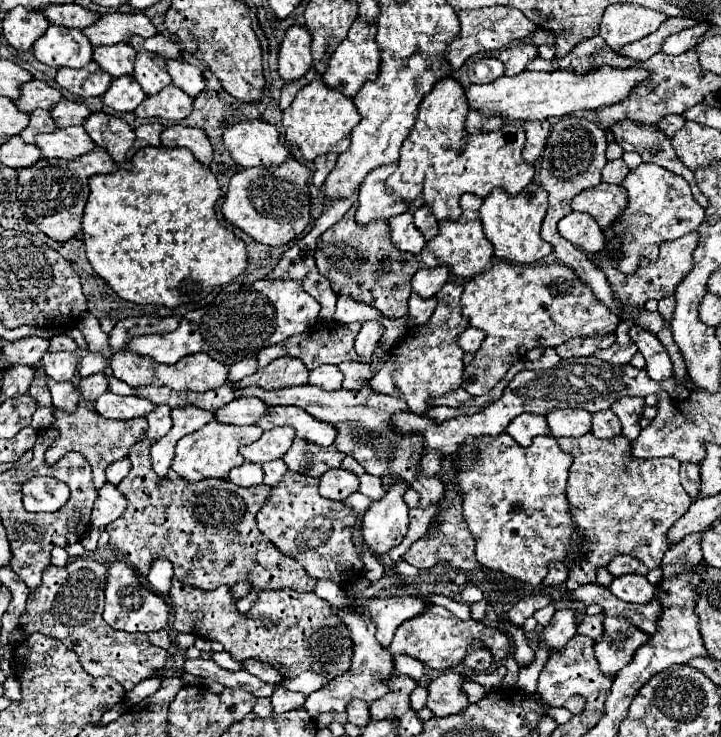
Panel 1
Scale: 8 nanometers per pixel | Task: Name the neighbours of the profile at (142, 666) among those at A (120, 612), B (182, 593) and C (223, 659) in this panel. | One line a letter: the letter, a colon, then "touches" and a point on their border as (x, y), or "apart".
A: touches (103, 608)
B: apart
C: apart

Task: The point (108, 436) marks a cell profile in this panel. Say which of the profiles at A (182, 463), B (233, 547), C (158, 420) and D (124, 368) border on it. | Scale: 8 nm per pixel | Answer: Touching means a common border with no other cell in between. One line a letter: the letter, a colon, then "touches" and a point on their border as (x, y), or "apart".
A: apart
B: touches (131, 446)
C: touches (146, 427)
D: apart

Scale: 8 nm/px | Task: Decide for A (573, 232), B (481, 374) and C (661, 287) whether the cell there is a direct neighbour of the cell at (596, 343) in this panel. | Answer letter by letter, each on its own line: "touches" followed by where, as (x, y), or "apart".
A: apart
B: touches (584, 336)
C: apart

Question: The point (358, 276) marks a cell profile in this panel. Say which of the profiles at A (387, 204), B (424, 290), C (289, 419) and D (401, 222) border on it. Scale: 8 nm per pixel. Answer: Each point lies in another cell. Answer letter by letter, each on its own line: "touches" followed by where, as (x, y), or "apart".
A: touches (365, 224)
B: touches (412, 277)
C: apart
D: touches (394, 243)

